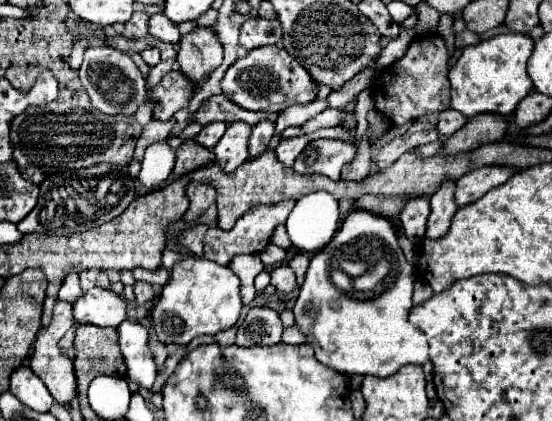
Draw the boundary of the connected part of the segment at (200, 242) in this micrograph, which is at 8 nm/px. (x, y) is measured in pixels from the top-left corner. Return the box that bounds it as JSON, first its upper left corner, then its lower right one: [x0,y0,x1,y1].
[179,200,295,266]

